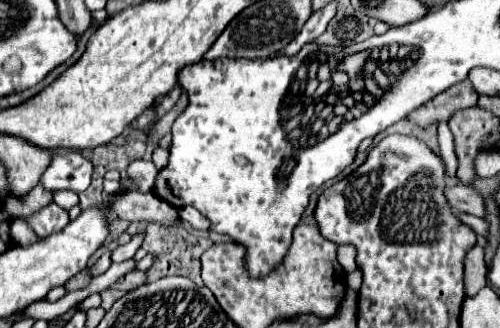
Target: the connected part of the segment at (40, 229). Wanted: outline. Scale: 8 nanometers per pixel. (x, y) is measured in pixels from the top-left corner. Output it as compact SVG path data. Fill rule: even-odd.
M50 202L48 206L44 206L42 210L30 214L30 216L20 216L32 230L38 238L44 238L48 234L54 234L54 232L60 232L68 222L68 210L60 208L58 204Z

